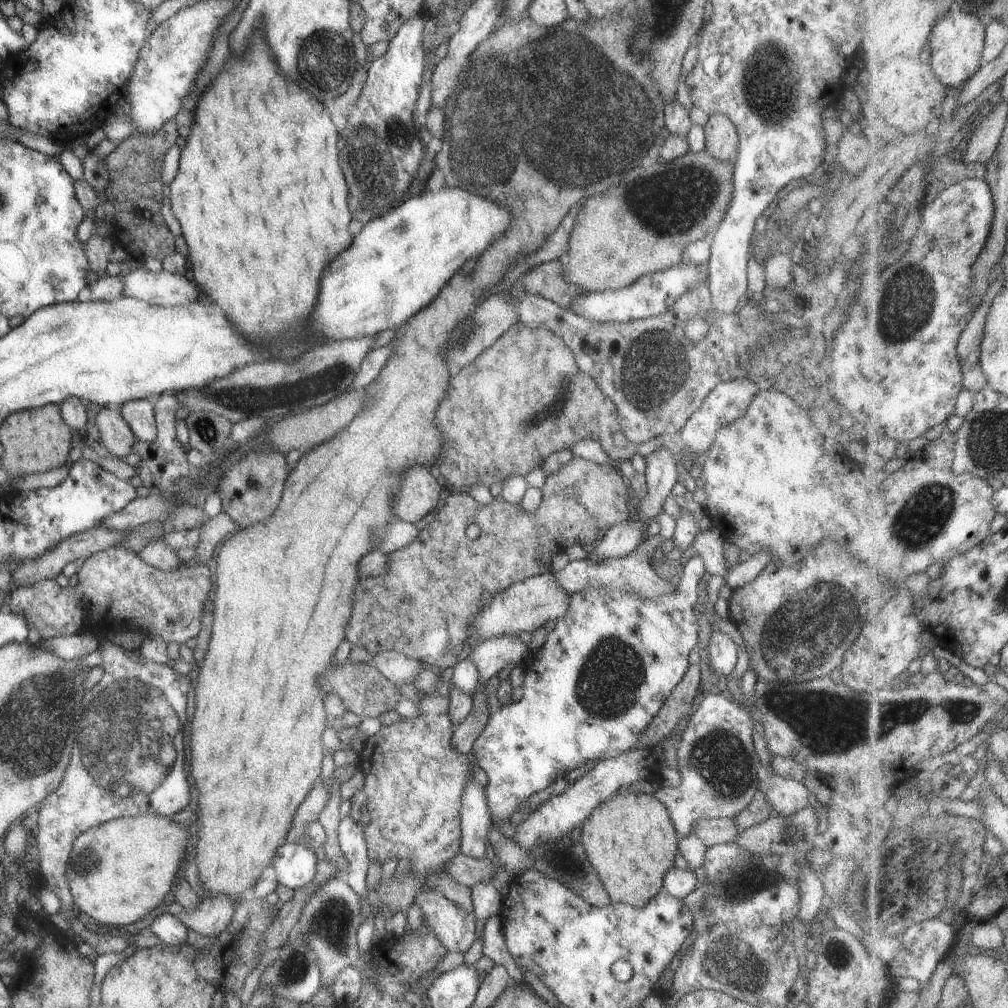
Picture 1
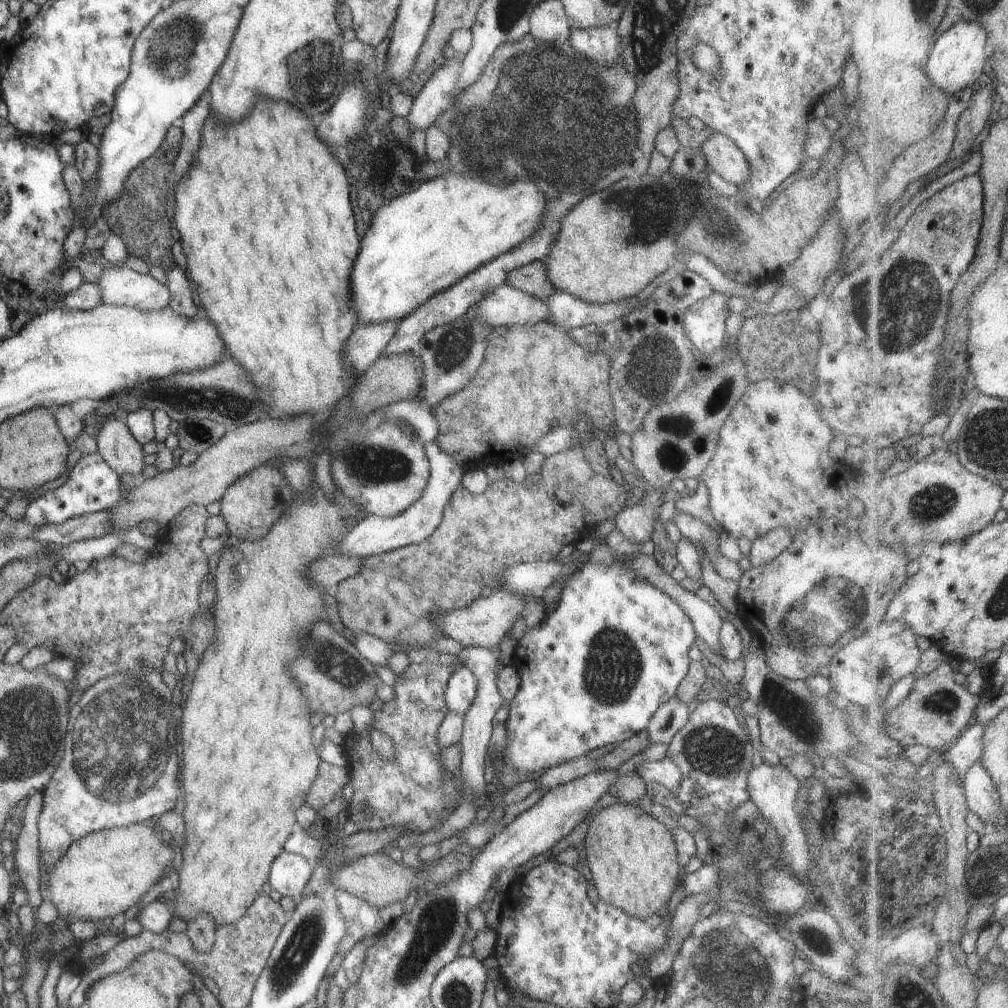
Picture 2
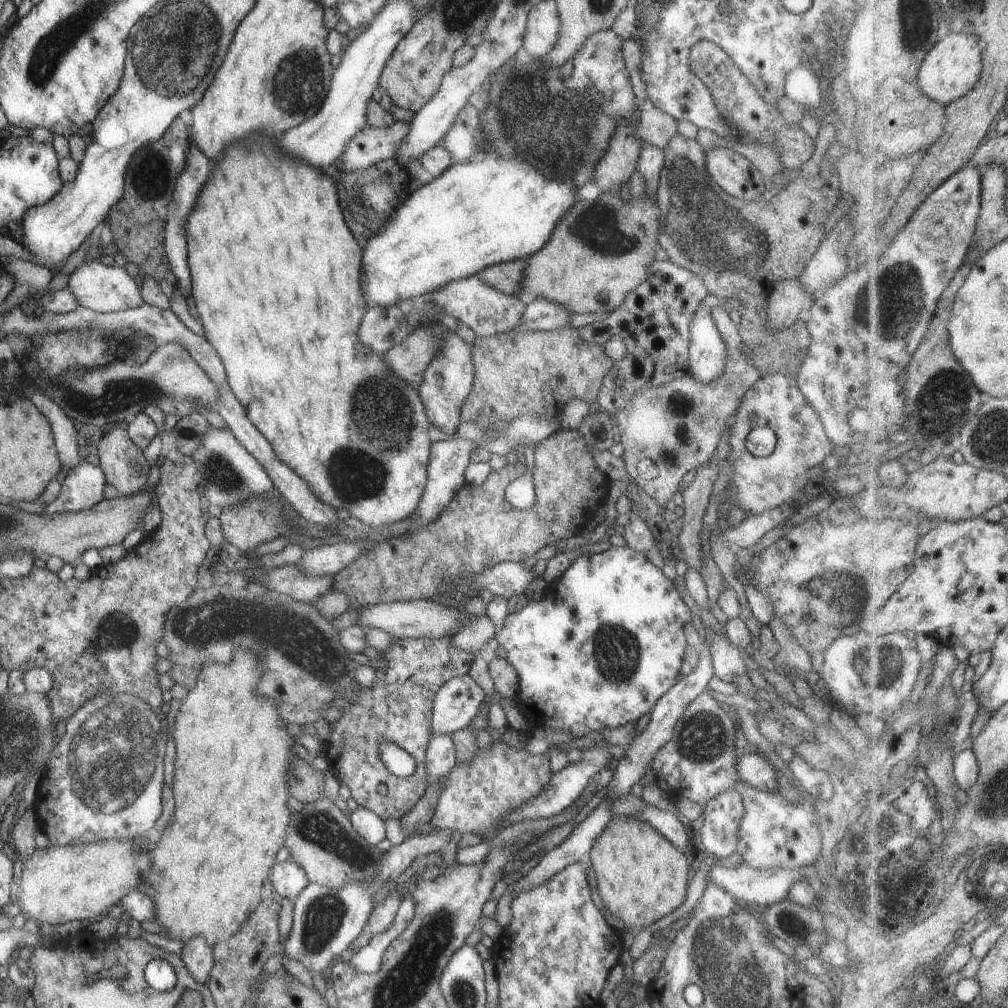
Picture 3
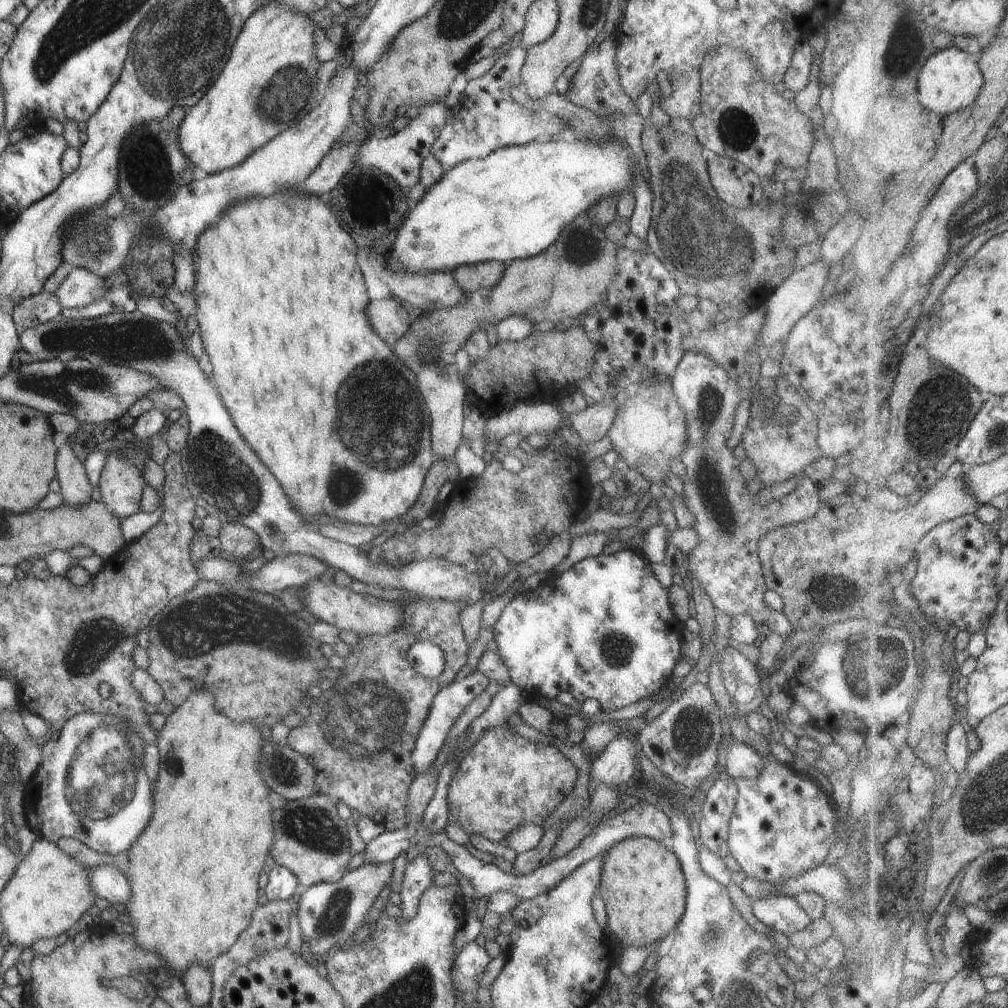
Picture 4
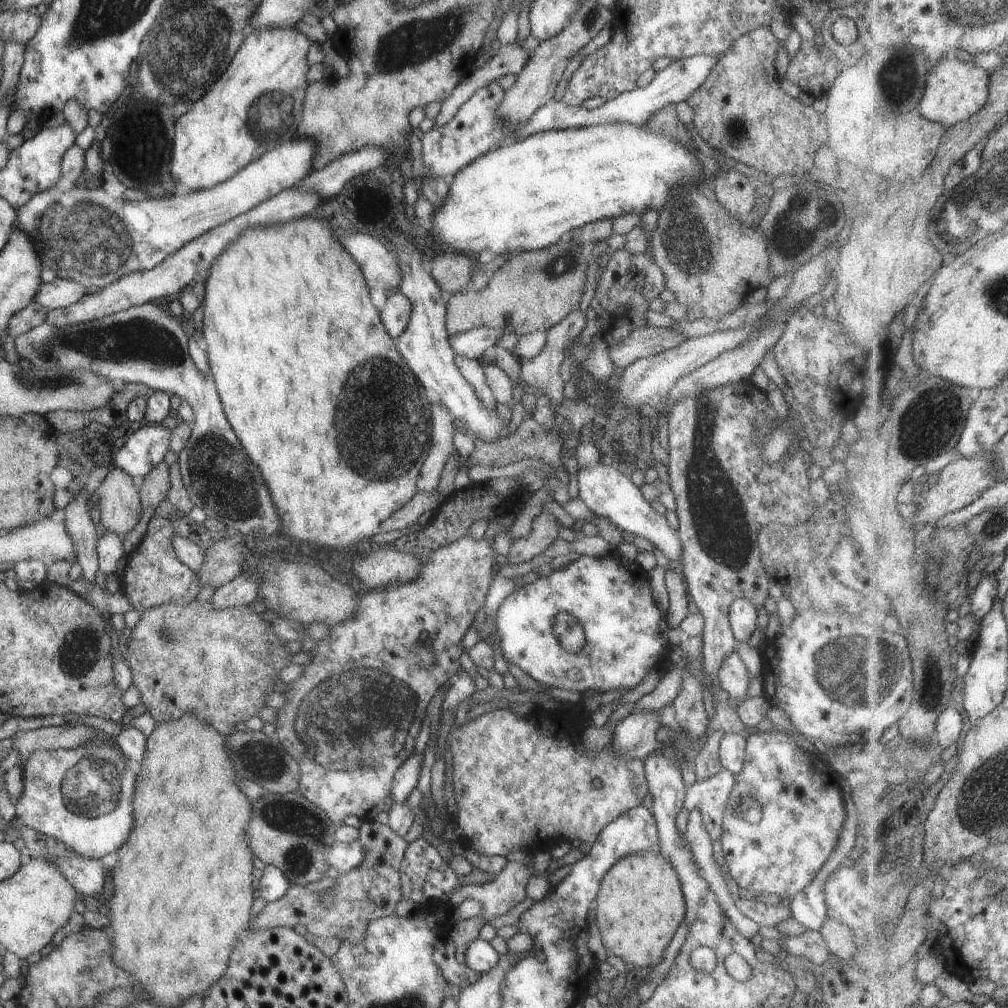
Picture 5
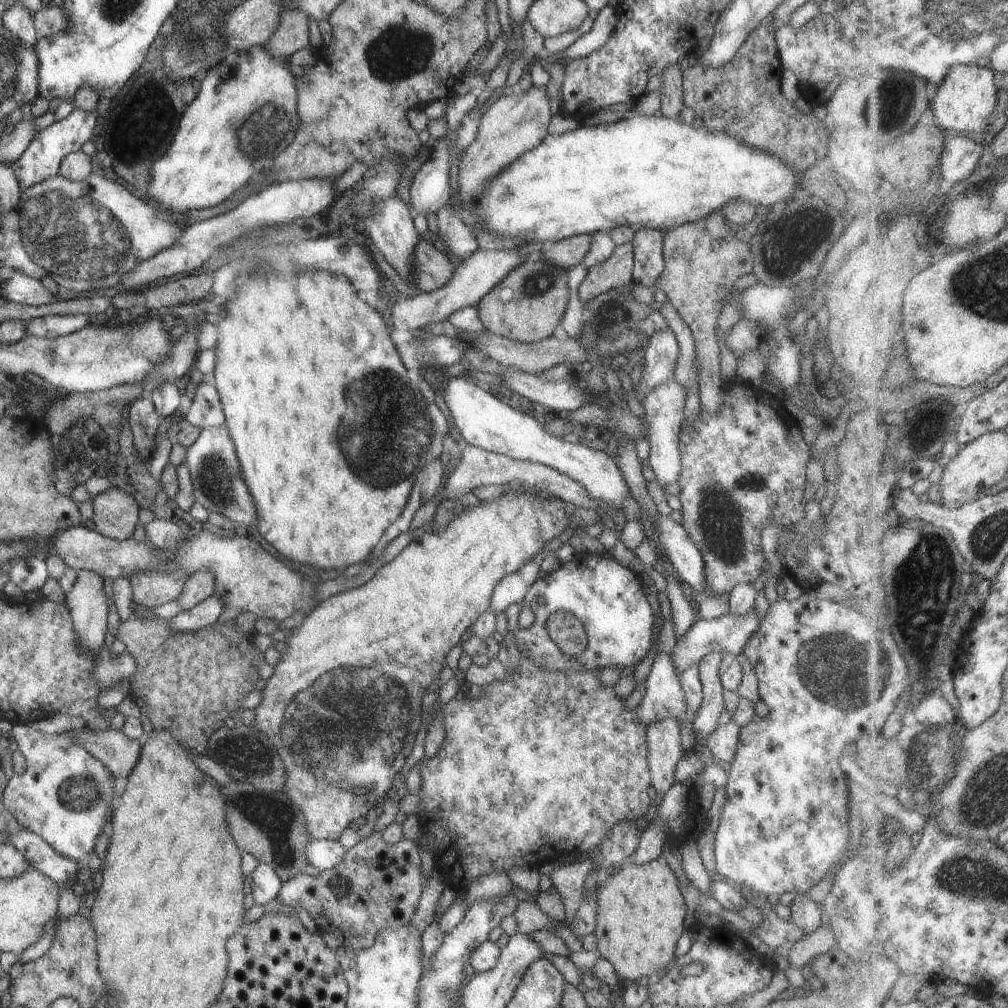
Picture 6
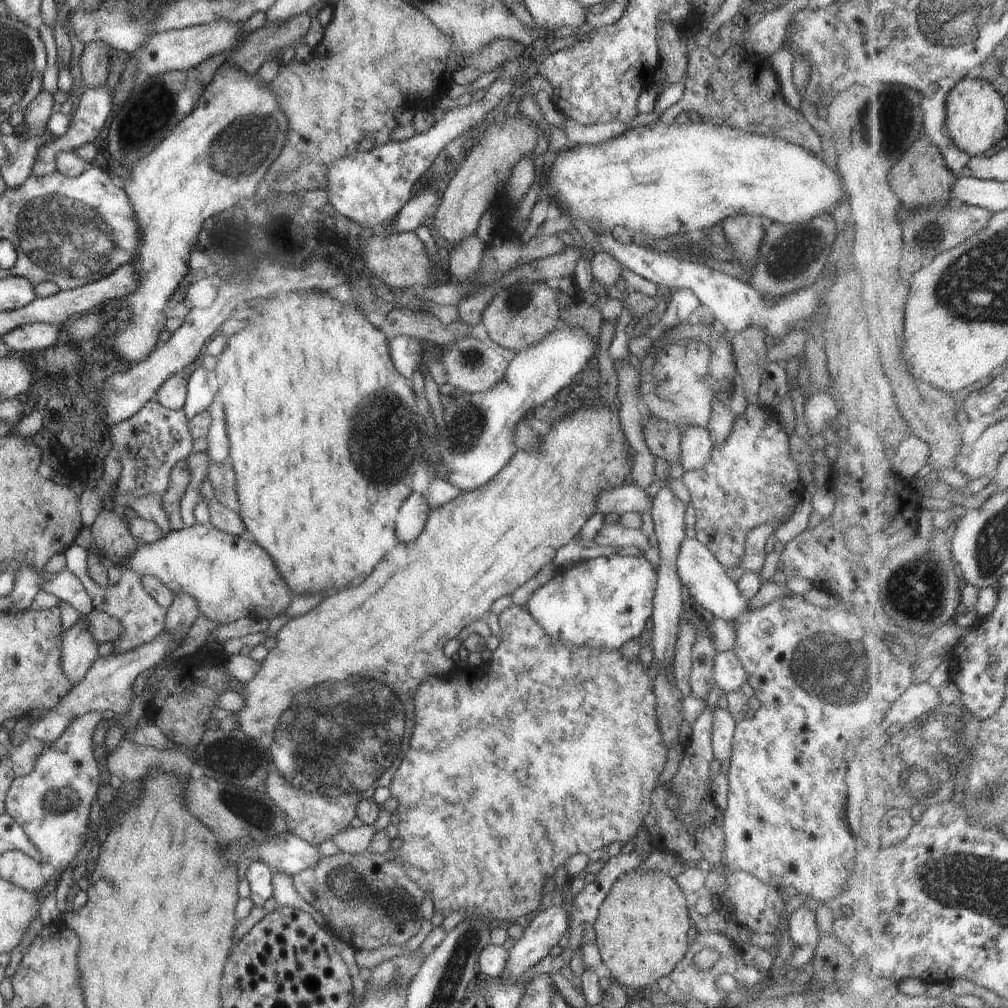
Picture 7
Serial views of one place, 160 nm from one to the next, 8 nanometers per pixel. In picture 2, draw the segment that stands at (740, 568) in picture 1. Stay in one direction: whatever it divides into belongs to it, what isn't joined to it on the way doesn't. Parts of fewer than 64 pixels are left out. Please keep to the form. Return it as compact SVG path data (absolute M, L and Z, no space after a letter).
M785 527L767 531L751 543L748 559L749 568L757 568L773 560L792 541L793 535Z

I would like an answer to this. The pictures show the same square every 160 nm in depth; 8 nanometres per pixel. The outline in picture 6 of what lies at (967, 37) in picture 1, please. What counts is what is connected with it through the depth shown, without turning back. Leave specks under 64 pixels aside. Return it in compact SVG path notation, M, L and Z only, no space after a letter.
M955 65L949 70L941 86L931 93L931 110L935 124L942 130L955 130L957 132L981 132L995 117L998 107L997 75L991 68L973 65Z

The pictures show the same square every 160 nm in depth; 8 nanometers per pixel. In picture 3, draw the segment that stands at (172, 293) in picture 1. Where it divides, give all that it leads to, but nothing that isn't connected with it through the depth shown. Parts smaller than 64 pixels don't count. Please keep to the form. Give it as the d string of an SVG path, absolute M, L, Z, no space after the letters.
M99 261L84 262L68 276L67 290L75 296L78 307L94 312L107 313L141 306L143 300L139 295L139 279L132 267L103 266Z

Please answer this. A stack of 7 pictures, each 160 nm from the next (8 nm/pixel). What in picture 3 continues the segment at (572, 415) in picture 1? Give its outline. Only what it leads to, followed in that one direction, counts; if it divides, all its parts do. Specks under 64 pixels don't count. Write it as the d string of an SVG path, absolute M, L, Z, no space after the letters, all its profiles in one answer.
M518 324L503 333L475 337L471 345L472 386L460 408L459 421L472 422L475 426L483 428L483 431L487 431L497 424L503 426L525 412L533 412L543 417L559 415L565 402L573 398L594 407L601 378L613 366L613 361L605 355L602 345L585 342L581 330L569 326L533 332L527 330L523 324Z

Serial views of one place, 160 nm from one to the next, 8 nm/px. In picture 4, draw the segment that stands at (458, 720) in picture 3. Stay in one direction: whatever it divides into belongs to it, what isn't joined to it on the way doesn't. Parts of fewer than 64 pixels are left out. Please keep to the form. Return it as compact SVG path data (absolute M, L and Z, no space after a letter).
M475 669L472 674L451 681L435 694L424 723L421 725L417 738L415 739L413 750L411 751L410 759L415 775L431 766L437 751L442 746L443 740L447 736L447 732L449 732L449 728L451 728L453 722L455 722L459 714L463 712L463 708L465 708L475 696L485 690L485 686L487 686L488 682L489 679L486 676L483 676L479 670Z

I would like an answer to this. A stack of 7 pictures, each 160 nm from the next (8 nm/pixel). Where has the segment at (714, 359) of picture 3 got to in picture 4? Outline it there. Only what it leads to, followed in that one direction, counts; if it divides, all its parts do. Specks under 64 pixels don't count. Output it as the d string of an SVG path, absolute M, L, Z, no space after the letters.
M686 350L679 359L670 381L676 401L680 404L680 411L684 412L684 423L686 424L686 448L679 458L681 465L685 468L685 478L682 484L683 497L681 498L683 498L683 504L686 508L695 516L695 526L692 529L697 532L700 538L695 548L687 553L689 575L701 583L715 612L721 611L729 616L749 615L756 625L767 626L770 634L774 633L791 641L794 632L787 617L782 612L771 610L763 604L763 592L767 588L761 574L757 541L770 529L805 520L817 512L820 503L817 497L819 486L803 476L797 483L795 490L791 490L781 500L774 499L763 507L756 504L755 495L749 496L745 489L746 483L739 473L738 464L740 462L735 459L732 450L725 446L725 441L731 434L733 414L735 414L737 404L749 397L752 397L752 402L761 389L757 391L754 388L749 390L740 388L709 355L694 350Z

